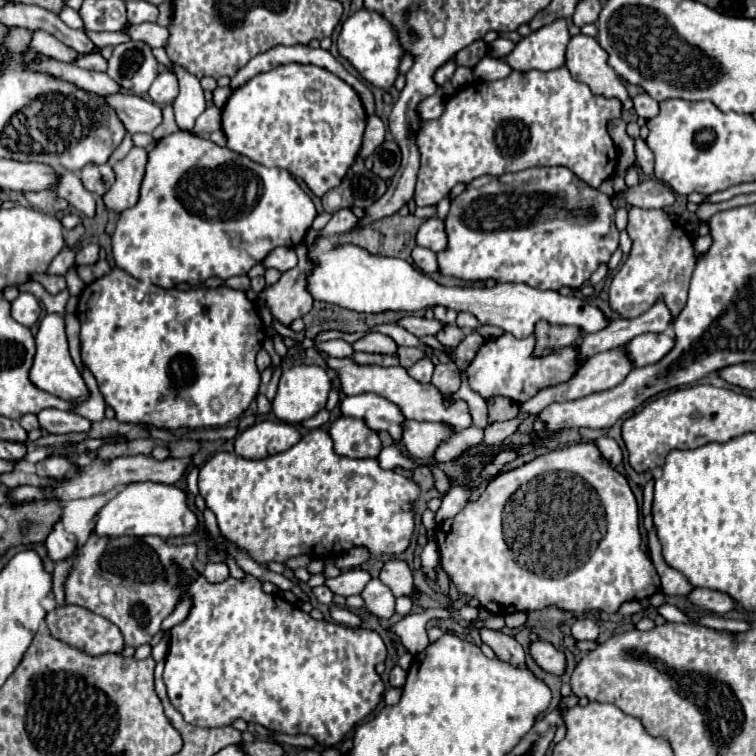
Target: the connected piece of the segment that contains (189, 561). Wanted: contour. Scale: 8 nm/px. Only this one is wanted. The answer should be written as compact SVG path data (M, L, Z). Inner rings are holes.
M90 534L88 542L80 546L80 554L76 564L66 580L66 604L76 604L92 610L114 622L124 634L126 646L142 646L148 644L156 632L160 632L160 624L166 616L170 616L186 592L186 584L178 578L174 562L180 568L188 570L184 574L188 580L198 578L198 570L194 568L196 546L170 546L162 538L144 536L144 538L96 538ZM104 586L112 586L114 600L104 604L100 600L100 590Z

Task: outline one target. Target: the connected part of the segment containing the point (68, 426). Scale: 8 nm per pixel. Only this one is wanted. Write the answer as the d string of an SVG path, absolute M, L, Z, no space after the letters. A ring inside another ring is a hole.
M46 408L38 414L40 428L52 434L68 434L68 432L88 432L92 422L72 414L72 412L62 412L58 408Z

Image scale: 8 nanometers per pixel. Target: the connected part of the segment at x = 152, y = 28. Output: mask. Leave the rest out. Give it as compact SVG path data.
M152 22L128 24L128 26L122 28L122 32L126 36L130 36L132 40L142 40L142 42L150 44L152 48L160 48L168 40L168 28L158 26L158 24L152 24Z

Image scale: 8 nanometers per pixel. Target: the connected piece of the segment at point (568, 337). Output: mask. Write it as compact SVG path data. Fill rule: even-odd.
M538 322L534 328L536 336L536 346L534 346L534 356L548 356L554 352L560 352L566 346L576 346L582 328L578 326L554 326L548 322Z

